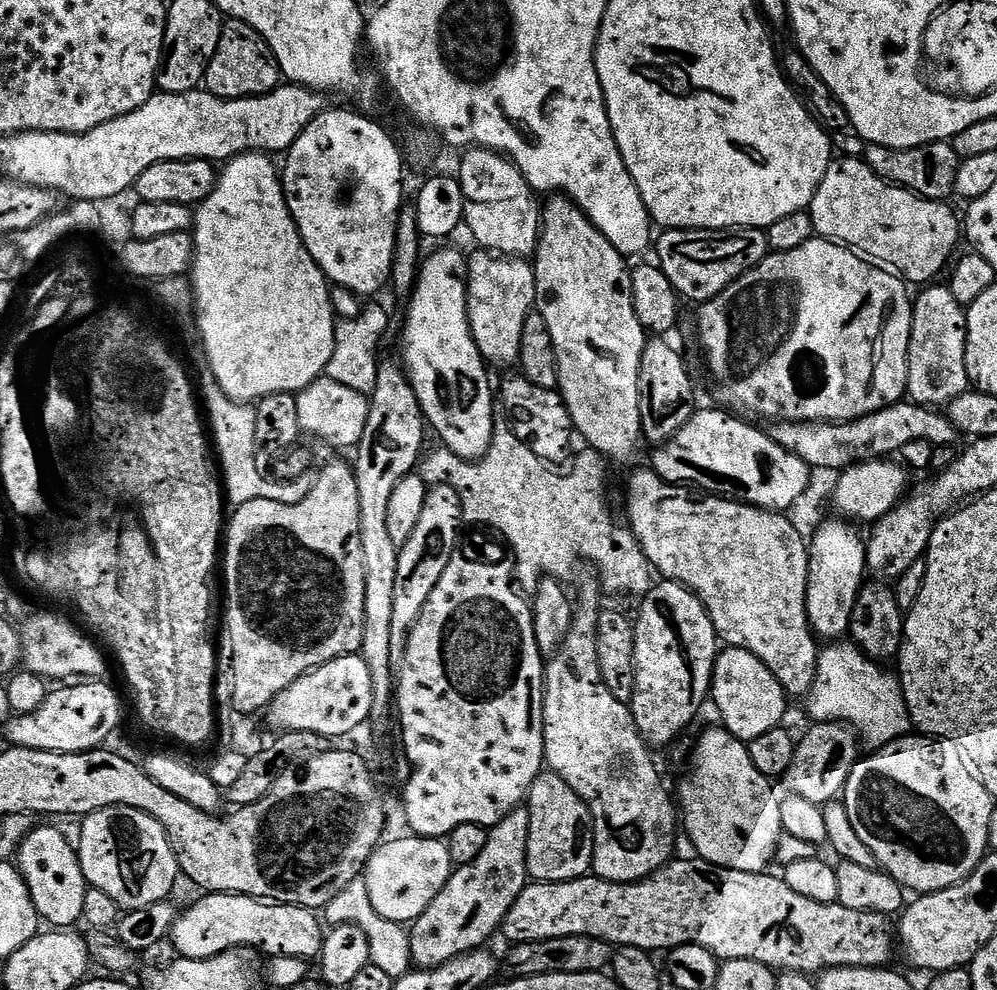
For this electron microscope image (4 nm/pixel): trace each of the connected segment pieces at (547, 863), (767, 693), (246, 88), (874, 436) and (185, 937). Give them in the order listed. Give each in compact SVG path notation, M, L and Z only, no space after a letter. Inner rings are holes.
M541 774L536 777L532 787L528 789L528 845L524 852L528 855L528 872L536 882L558 884L562 880L575 880L580 868L580 852L576 847L580 844L580 819L586 816L586 805L576 793L571 792L558 776Z
M725 647L710 668L712 700L720 711L719 723L724 731L738 740L750 741L766 734L772 728L781 727L784 716L785 689L772 671L754 654L741 648Z
M229 19L220 29L216 52L204 72L203 87L225 100L237 100L242 96L258 96L272 91L281 83L280 68L267 42L240 20Z
M897 402L887 408L880 408L860 416L856 420L843 422L784 422L774 432L774 439L781 446L796 453L809 469L836 468L843 470L855 462L863 462L869 457L884 458L893 452L899 453L906 442L925 440L934 446L952 444L958 439L956 428L943 411L932 406Z
M213 892L201 897L197 904L190 905L185 912L183 909L172 924L170 941L185 960L205 960L223 952L244 948L257 948L265 952L268 958L289 956L308 960L320 955L322 924L313 909L256 900L252 896L233 896L230 892Z

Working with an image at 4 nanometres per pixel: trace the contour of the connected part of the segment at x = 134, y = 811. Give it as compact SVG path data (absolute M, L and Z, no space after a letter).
M99 808L83 817L78 855L85 885L99 895L131 910L167 900L181 875L176 852L162 825L137 808Z

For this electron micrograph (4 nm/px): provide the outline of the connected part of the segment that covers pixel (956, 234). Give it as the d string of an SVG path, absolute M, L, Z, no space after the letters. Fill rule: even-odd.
M836 158L828 165L810 205L812 231L895 270L909 285L924 286L949 267L952 251L962 240L961 217L956 217L950 205L889 184L863 159Z

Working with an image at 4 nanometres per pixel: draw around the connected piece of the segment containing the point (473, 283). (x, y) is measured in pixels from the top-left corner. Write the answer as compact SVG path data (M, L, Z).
M480 254L467 261L466 287L468 290L468 325L485 365L493 369L515 365L520 359L520 342L524 320L536 302L536 273L524 258L497 258Z

